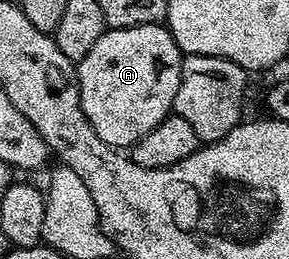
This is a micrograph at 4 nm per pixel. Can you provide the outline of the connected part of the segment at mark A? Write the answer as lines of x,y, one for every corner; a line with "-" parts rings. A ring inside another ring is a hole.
168,25
106,29
105,34
95,40
95,48
91,48
91,52
87,52
87,56
83,56
83,60
75,66
81,93
81,110
87,116
91,128
95,128
99,140
114,148
128,148
165,119
173,110
175,92
179,92
182,57
181,49

